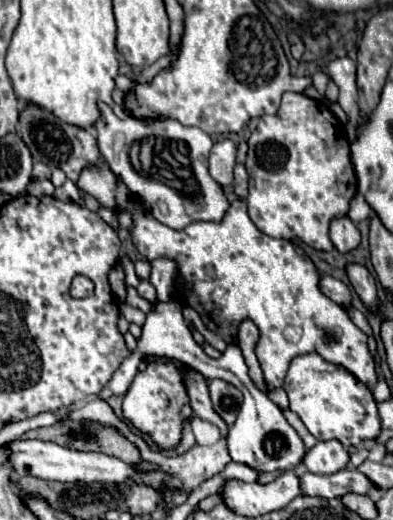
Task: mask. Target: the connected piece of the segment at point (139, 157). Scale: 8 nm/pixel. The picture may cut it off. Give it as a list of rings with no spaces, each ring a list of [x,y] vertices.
[[[107,104],[99,106],[101,118],[95,122],[99,150],[113,174],[125,182],[149,214],[173,230],[183,230],[199,220],[219,222],[223,218],[229,202],[209,174],[207,156],[213,140],[207,132],[175,120],[155,120],[151,126],[133,116],[119,120]]]

